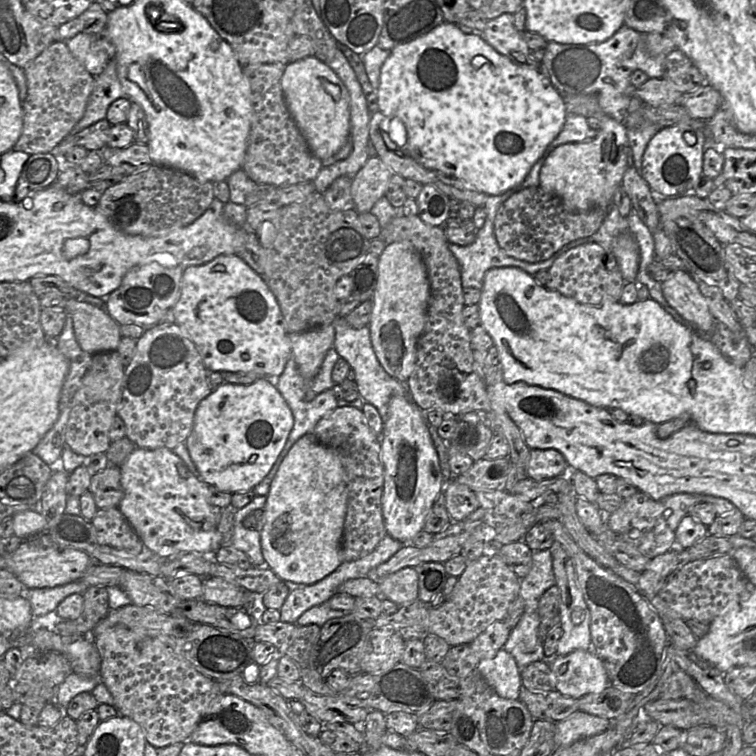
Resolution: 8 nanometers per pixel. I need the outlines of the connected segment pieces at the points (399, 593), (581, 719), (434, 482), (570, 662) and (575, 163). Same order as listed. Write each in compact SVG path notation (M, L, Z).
M405 567L378 580L382 598L398 606L418 600L418 574L415 568Z
M577 710L567 718L555 722L556 746L570 745L582 738L591 737L610 728L611 721L604 717Z
M394 396L391 399L379 439L384 468L381 506L386 534L408 544L423 530L433 503L442 493L446 481L423 412L409 397Z
M593 650L554 656L549 667L556 678L555 690L567 697L579 699L600 693L610 685L604 663Z
M593 94L563 97L567 113L583 117L596 117L601 122L598 134L584 142L566 143L554 148L545 158L539 172L539 186L544 192L560 198L572 212L585 212L593 208L609 210L613 193L621 184L626 169L632 165L626 127L607 115Z

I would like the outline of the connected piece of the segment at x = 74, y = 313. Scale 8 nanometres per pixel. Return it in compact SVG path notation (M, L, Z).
M69 299L64 310L71 316L75 337L85 352L95 355L118 348L120 325L104 308Z

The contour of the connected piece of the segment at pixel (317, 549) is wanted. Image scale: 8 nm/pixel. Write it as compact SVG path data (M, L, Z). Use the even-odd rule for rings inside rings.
M313 434L299 438L282 460L263 508L261 550L265 565L289 585L311 585L342 563L342 539L347 511L347 475L338 451L319 442Z

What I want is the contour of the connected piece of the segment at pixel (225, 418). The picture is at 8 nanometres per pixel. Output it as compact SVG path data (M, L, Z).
M260 377L249 385L224 382L199 403L185 445L205 483L232 494L247 492L269 473L285 446L293 424L293 414L277 389L276 380L272 382L268 377Z

